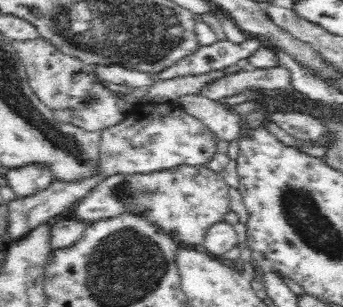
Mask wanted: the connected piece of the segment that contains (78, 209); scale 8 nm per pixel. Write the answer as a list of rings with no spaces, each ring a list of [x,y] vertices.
[[[182,165],[153,173],[107,177],[79,201],[73,208],[73,216],[77,221],[90,223],[121,212],[142,212],[152,224],[170,234],[179,244],[201,247],[207,230],[216,222],[223,221],[225,214],[230,211],[229,186],[224,182],[223,175],[213,172],[207,166]]]

